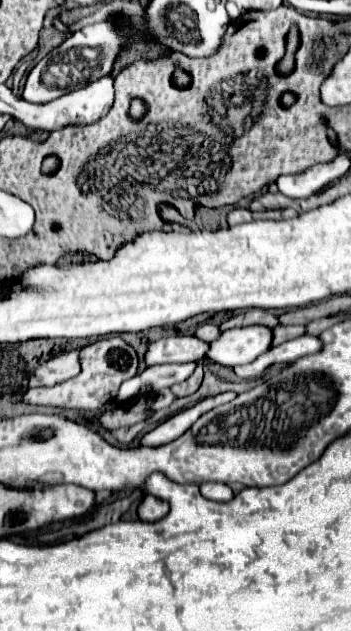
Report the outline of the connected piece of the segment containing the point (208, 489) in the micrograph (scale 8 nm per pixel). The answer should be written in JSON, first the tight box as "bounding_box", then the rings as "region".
{"bounding_box":[201,482,233,502],"region":[[[207,482],[207,484],[201,484],[201,496],[215,502],[227,502],[233,498],[233,490],[221,482]]]}

